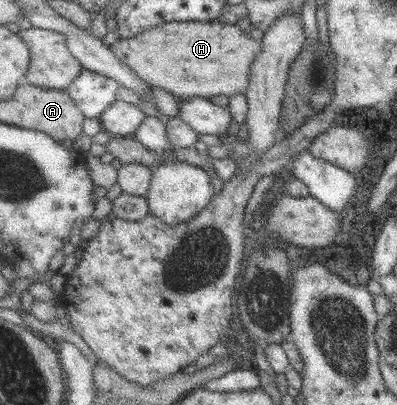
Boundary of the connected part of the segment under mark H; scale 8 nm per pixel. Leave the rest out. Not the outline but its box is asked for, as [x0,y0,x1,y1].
[110,21,263,100]

